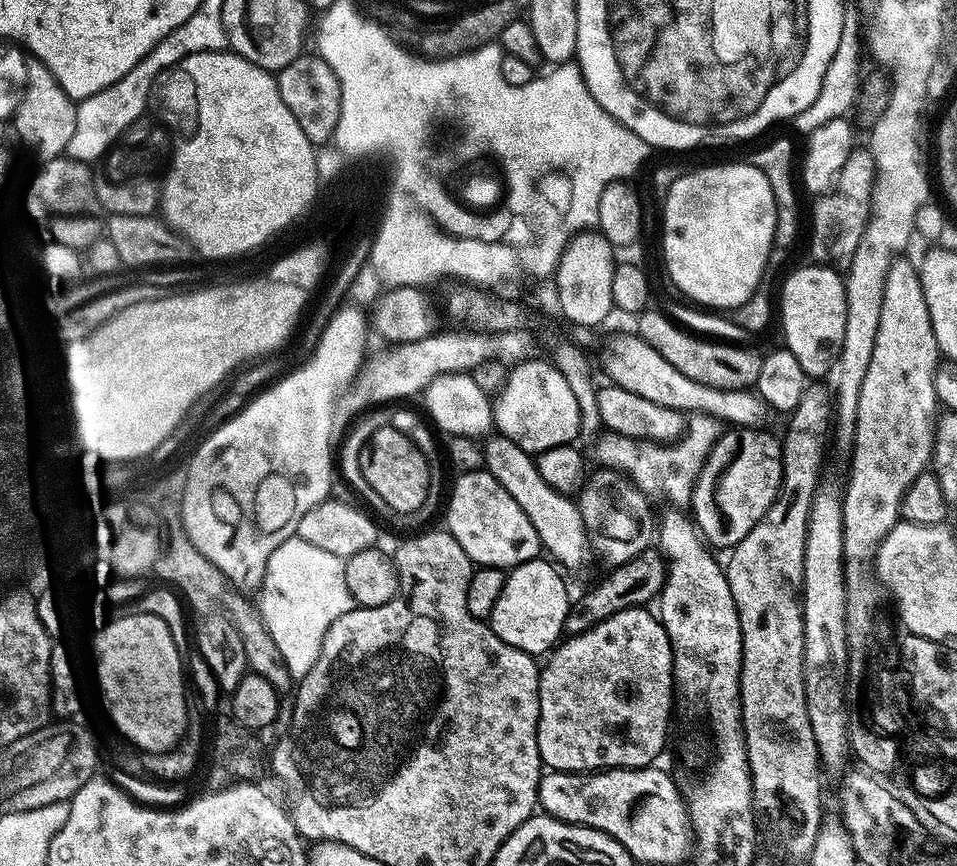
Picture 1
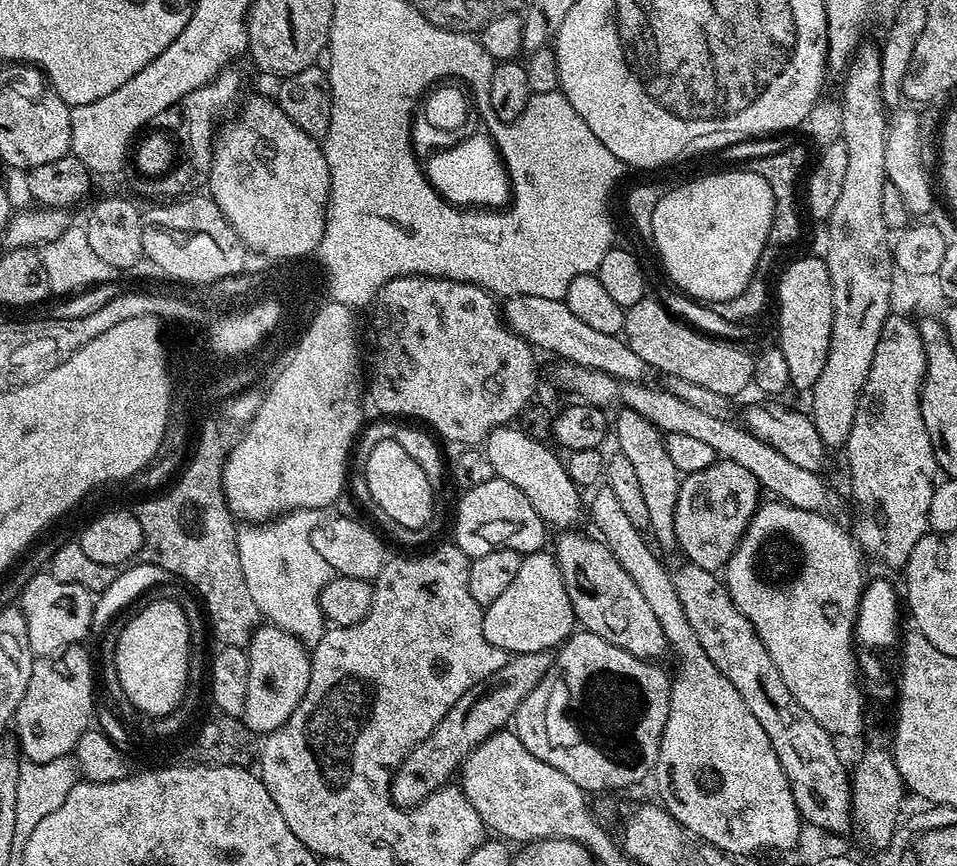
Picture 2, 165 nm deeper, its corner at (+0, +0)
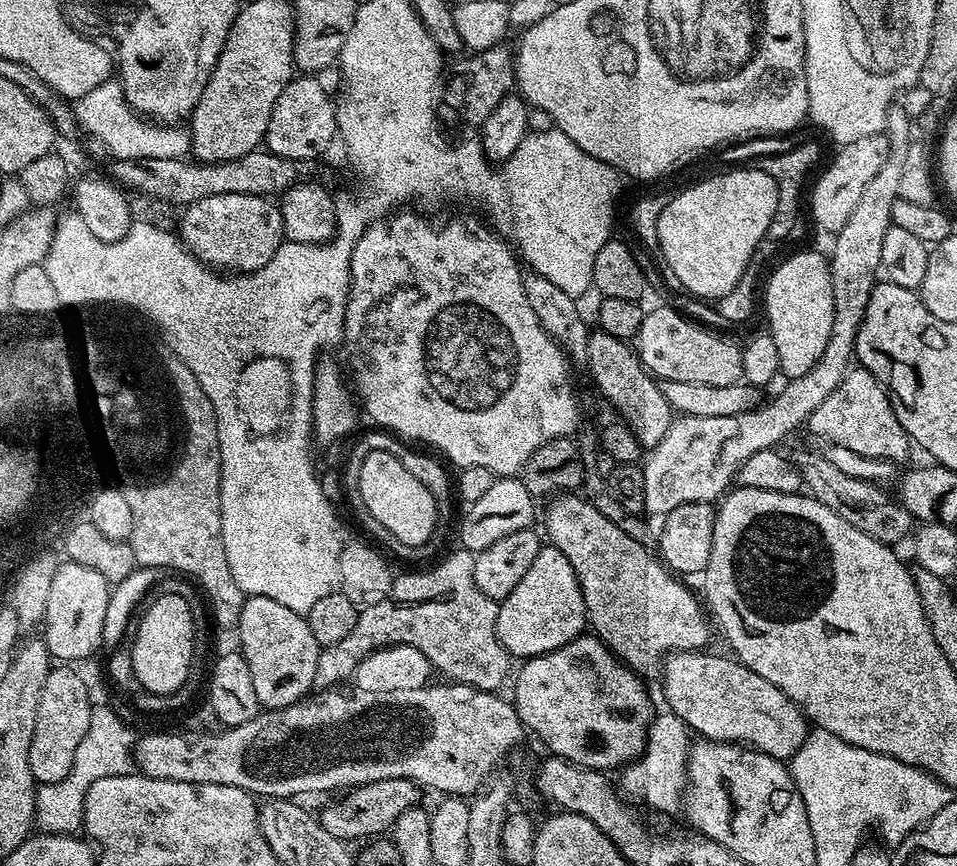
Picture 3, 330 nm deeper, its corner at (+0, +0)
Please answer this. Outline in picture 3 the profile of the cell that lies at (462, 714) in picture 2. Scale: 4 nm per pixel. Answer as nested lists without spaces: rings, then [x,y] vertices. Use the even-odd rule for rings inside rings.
[[[386,778],[378,782],[360,784],[332,798],[337,800],[330,801],[321,812],[318,812],[318,819],[322,826],[326,826],[329,834],[334,834],[334,838],[345,842],[376,838],[392,829],[406,810],[421,803],[420,792],[422,793],[421,785],[406,778]]]

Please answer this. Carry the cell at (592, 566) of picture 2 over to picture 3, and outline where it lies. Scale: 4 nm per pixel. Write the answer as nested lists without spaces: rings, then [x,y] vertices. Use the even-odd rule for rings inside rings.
[[[680,651],[665,657],[660,678],[667,709],[703,739],[741,743],[776,760],[790,760],[810,731],[804,712],[778,686],[759,677],[739,660],[710,653]]]

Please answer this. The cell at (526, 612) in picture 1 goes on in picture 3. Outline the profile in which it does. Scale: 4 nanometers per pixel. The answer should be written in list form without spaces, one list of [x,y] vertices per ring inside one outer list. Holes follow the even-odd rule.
[[[551,546],[541,547],[538,558],[526,570],[522,582],[510,590],[496,610],[496,633],[509,657],[527,658],[553,652],[566,646],[586,628],[584,599],[574,566],[566,562],[566,554]]]

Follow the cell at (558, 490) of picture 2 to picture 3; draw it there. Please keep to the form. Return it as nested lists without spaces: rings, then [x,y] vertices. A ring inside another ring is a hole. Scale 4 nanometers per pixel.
[[[560,494],[552,502],[544,516],[543,531],[546,536],[548,531],[548,536],[552,539],[549,540],[551,547],[562,550],[562,554],[566,554],[566,562],[574,566],[591,631],[627,668],[631,668],[641,678],[652,675],[655,677],[669,653],[694,652],[709,647],[710,620],[701,601],[698,598],[696,601],[695,596],[682,584],[684,582],[673,575],[653,553],[653,557],[648,553],[647,543],[630,538],[626,530],[600,514],[583,495]]]

